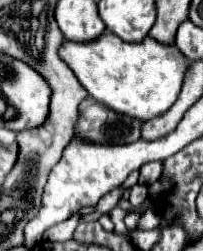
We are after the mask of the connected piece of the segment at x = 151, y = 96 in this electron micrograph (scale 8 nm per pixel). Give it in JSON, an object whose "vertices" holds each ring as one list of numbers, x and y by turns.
{"vertices":[[105,31,101,37,89,41,89,43,79,43,79,41,69,41,63,39,59,57,67,63,67,67,75,73,79,83,89,91,89,95,103,103,105,107,113,111,121,111,123,115,135,115,141,121,149,121,161,113,165,113,175,101,183,85,183,77,187,71,187,61,185,57,177,51,175,45,163,45,157,43,155,39,147,37,141,43,127,43,119,39,117,35]]}

